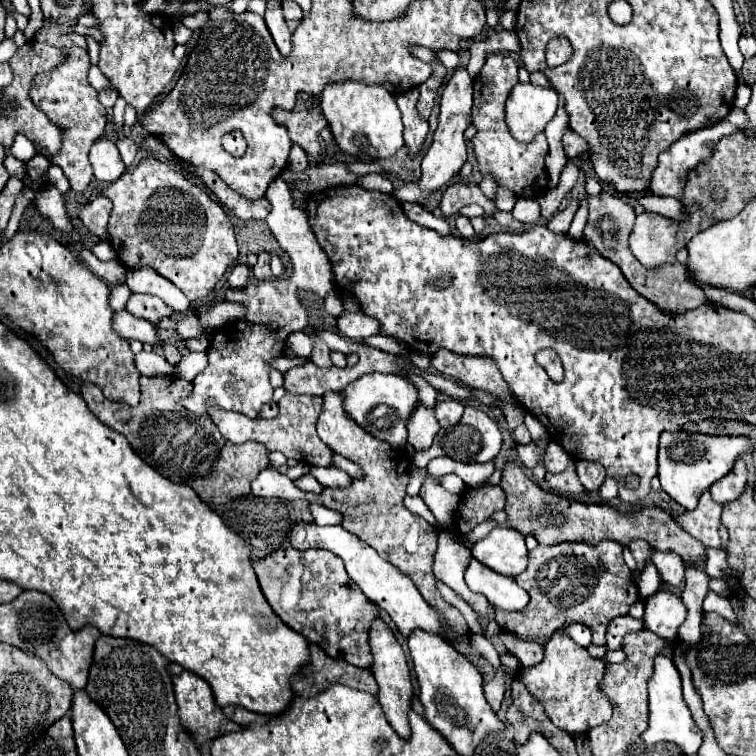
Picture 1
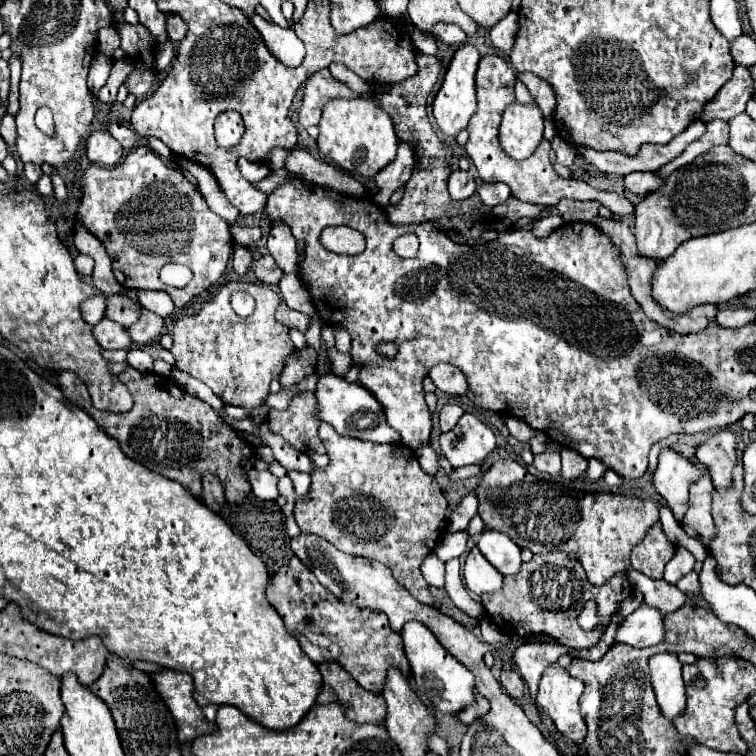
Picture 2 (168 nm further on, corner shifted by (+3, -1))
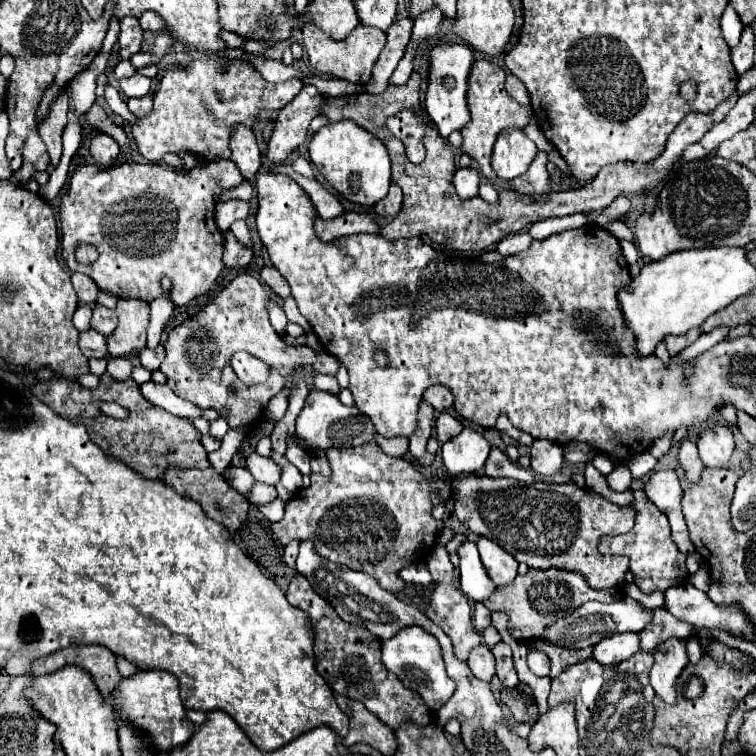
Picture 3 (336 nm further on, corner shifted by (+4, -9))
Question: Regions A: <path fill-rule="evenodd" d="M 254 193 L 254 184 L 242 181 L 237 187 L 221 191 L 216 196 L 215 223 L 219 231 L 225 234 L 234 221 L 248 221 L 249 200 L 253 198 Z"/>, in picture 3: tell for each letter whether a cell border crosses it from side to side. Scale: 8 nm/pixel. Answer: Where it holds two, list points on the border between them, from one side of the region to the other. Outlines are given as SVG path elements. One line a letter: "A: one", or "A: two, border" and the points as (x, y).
A: two, border (248, 202), (239, 198), (230, 198), (216, 204)

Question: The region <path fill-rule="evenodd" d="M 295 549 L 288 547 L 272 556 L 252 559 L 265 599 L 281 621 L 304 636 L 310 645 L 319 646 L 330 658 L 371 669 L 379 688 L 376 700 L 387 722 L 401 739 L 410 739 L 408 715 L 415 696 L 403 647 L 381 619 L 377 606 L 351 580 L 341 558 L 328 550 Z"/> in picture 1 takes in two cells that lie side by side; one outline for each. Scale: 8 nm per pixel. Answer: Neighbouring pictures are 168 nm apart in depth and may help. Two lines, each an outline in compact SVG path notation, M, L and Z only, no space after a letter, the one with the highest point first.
M288 547L263 559L252 559L258 582L273 612L289 628L319 646L330 658L370 669L373 654L369 632L381 612L373 605L344 569L341 558L328 550L299 551Z
M376 619L374 624L371 625L369 645L373 654L373 664L370 669L379 688L376 700L379 701L382 713L384 713L387 722L393 727L393 730L397 732L397 735L403 740L410 739L412 730L408 715L412 711L415 696L404 649L397 642L396 636L394 636L394 633L383 619Z

